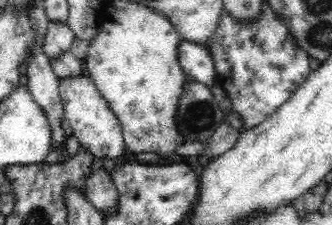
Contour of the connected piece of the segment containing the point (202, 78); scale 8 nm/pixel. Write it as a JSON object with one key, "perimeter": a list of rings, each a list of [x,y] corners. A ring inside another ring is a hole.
{"perimeter":[[[180,40],[177,44],[177,61],[185,74],[208,87],[218,82],[211,53],[203,45]]]}

